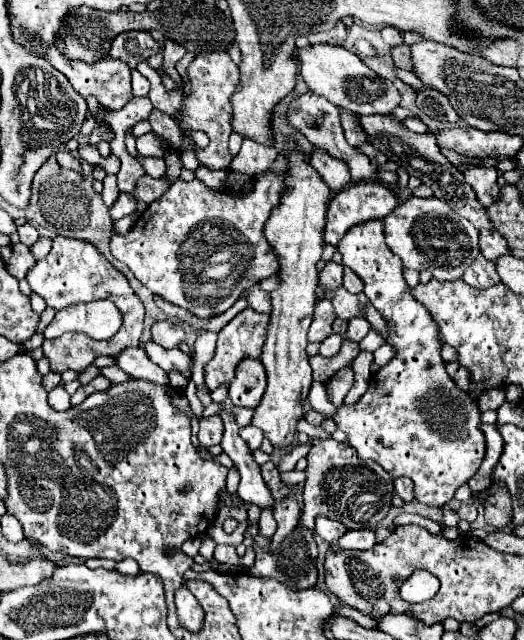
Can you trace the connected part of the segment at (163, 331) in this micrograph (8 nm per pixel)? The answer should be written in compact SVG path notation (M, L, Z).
M156 322L152 326L152 340L162 348L178 348L184 340L184 330L180 324L172 322Z

